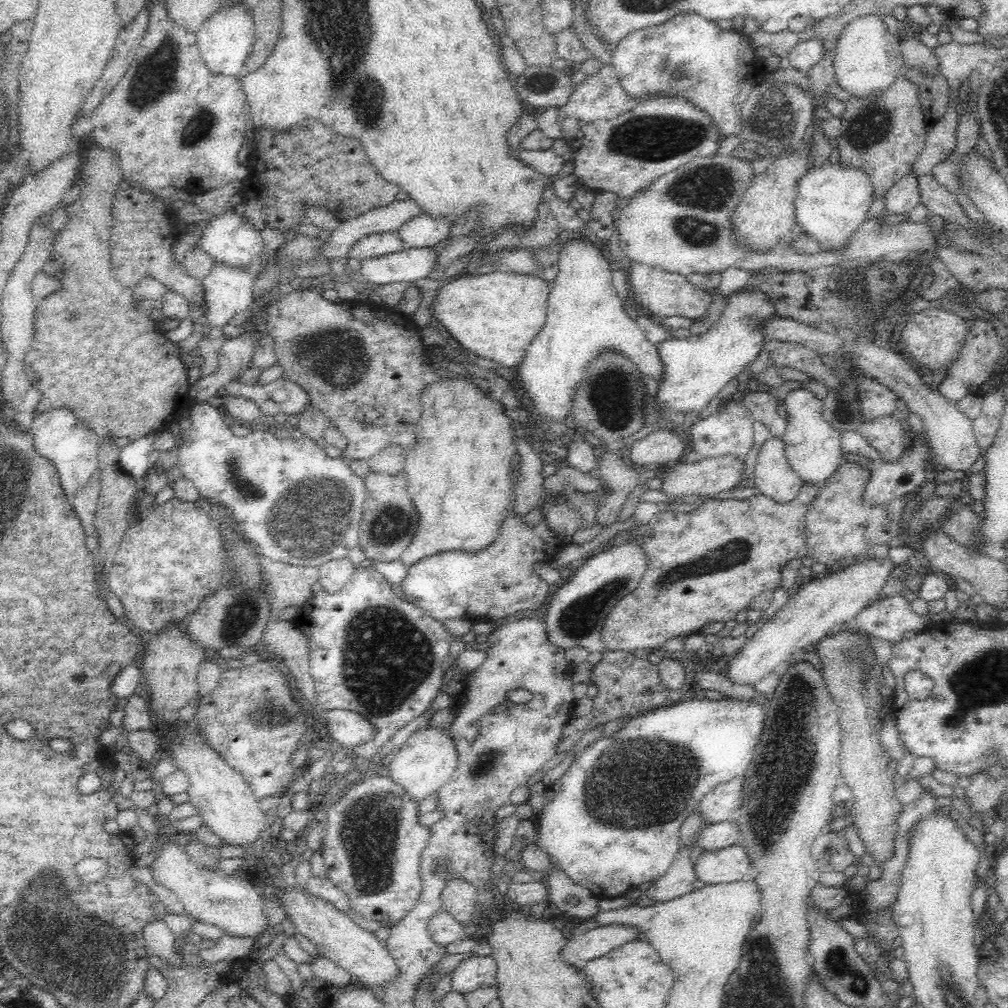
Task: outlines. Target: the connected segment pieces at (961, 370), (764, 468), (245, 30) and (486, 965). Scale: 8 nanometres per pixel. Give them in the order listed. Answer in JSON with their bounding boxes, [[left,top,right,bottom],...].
[[937,319,1003,403],[755,436,802,504],[196,2,254,80],[451,954,497,994]]

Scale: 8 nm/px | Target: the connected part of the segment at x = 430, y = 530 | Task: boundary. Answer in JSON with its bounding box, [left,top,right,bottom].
[399,377,518,567]

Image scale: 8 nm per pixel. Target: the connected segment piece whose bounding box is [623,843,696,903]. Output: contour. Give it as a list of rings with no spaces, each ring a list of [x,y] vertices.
[[[693,844],[681,847],[667,873],[654,881],[648,889],[642,891],[632,888],[624,892],[623,896],[641,902],[664,902],[694,890],[692,887],[696,879],[693,870],[694,863],[690,860],[690,849]]]

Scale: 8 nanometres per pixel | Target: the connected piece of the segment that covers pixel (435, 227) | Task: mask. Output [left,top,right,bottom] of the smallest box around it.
[396,213,452,249]

